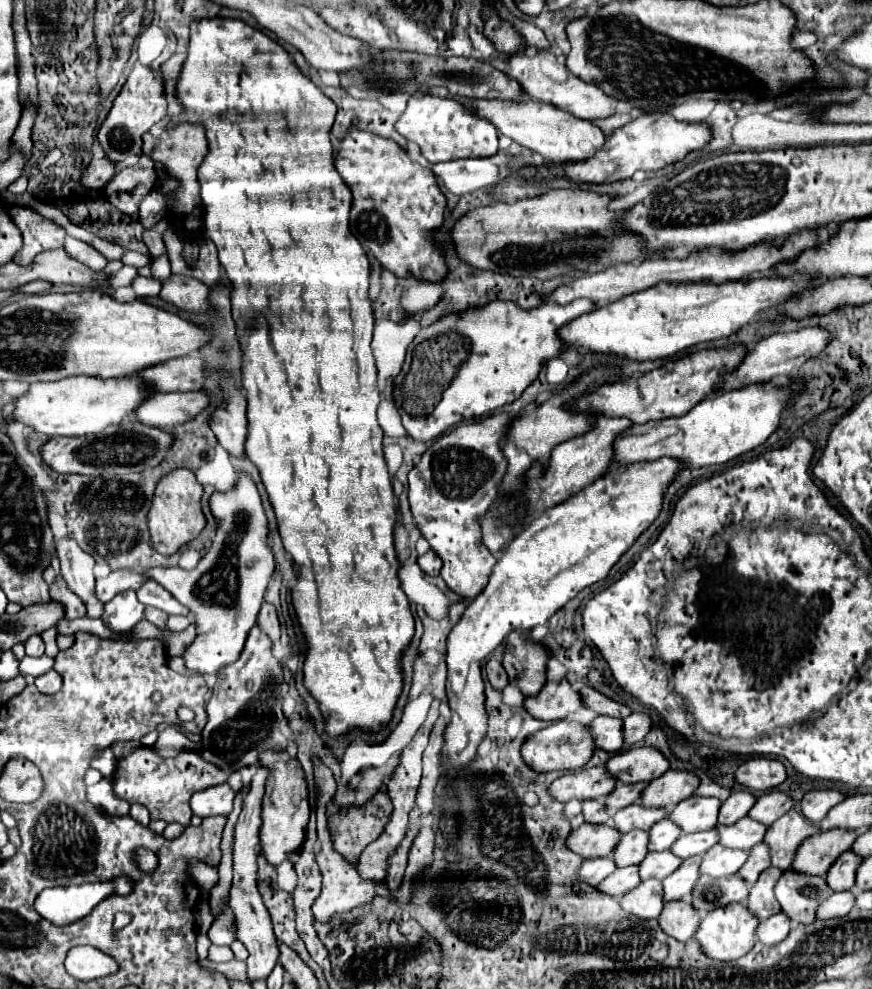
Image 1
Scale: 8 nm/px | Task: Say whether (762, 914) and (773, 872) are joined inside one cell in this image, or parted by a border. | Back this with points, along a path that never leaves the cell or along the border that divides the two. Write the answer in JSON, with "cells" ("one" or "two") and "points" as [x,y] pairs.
{"cells":"one","points":[[756,898]]}

